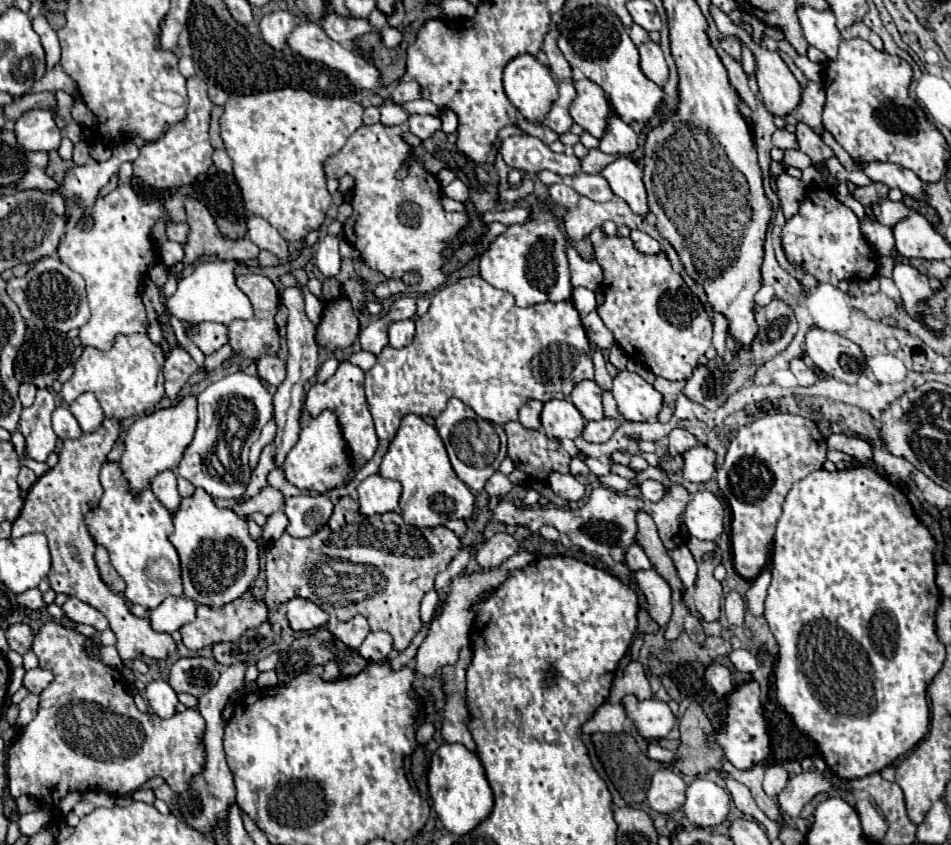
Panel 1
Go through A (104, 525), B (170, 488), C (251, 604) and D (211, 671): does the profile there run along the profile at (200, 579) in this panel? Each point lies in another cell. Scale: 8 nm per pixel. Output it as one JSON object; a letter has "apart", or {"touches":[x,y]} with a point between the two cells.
{"A":{"touches":[177,553]},"B":{"touches":[178,507]},"C":{"touches":[227,602]},"D":"apart"}

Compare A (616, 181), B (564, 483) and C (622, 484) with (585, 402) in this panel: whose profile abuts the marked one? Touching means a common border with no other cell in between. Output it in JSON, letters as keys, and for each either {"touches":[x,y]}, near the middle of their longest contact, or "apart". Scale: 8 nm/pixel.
{"A":"apart","B":"apart","C":"apart"}

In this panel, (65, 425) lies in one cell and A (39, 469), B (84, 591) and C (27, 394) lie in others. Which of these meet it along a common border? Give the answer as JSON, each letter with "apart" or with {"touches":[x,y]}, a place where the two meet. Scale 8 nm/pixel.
{"A":"apart","B":{"touches":[74,438]},"C":"apart"}

